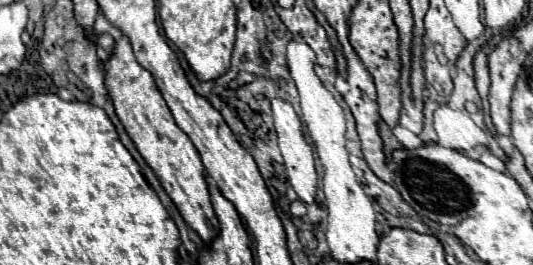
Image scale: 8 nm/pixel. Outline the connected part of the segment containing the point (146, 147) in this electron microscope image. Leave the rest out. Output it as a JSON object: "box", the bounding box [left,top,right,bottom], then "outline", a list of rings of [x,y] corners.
{"box":[104,36,220,244],"outline":[[[126,36],[116,40],[114,54],[104,64],[104,74],[108,94],[112,96],[116,106],[116,114],[124,124],[126,132],[130,134],[132,142],[136,144],[138,152],[158,176],[162,188],[178,208],[184,222],[202,238],[202,244],[210,244],[212,238],[218,236],[220,224],[210,202],[210,192],[200,154],[196,146],[190,142],[190,138],[176,126],[160,90],[156,88],[152,74],[148,74],[148,70],[144,70],[136,62],[132,46]]]}

